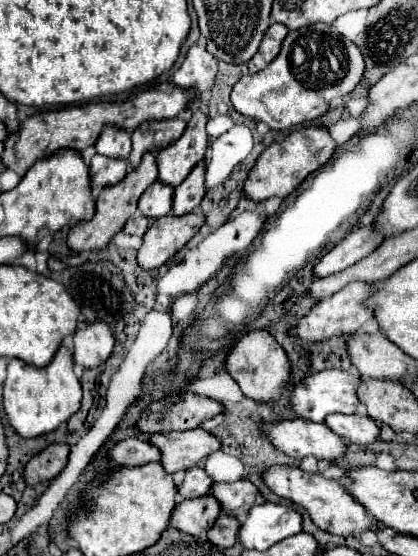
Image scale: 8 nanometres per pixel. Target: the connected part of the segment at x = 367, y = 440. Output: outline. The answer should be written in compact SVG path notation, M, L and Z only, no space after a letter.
M334 413L326 417L326 425L354 445L372 445L380 435L380 427L376 425L376 421L372 421L372 417L368 415L358 413L356 415Z

